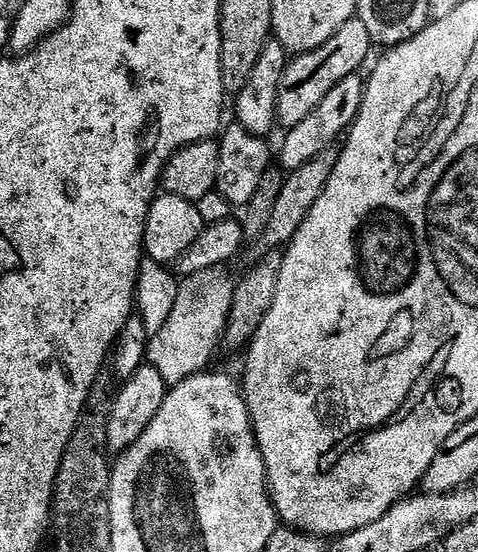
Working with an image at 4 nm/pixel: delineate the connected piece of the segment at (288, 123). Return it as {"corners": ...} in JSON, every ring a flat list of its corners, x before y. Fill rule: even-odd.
{"corners":[[355,19,344,23,332,39,328,39,320,47,310,53,299,53,286,66,282,80,278,87,277,124,283,130,289,131,296,127,316,107,320,107,322,100,348,75,359,72,366,61,366,56,372,50,372,42,368,27,362,20]]}

